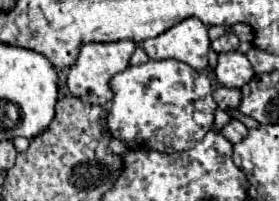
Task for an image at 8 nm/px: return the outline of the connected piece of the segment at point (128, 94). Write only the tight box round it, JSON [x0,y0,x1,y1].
[106,58,218,154]

